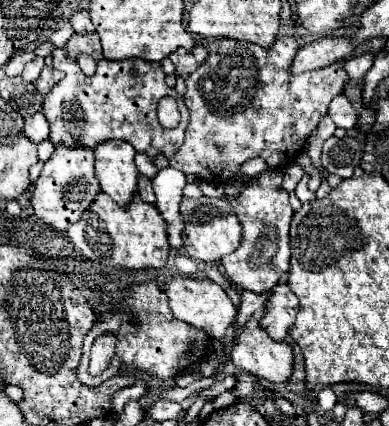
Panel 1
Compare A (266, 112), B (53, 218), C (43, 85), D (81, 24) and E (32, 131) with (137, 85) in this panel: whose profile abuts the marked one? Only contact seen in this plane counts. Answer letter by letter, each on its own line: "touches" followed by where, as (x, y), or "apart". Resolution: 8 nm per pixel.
A: touches (185, 127)
B: touches (75, 145)
C: touches (57, 82)
D: touches (84, 34)
E: touches (47, 123)

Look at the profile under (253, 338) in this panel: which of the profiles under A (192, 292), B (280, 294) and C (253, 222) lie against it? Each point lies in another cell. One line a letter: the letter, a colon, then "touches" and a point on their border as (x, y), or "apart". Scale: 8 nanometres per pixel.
A: touches (236, 316)
B: touches (262, 327)
C: touches (255, 292)

